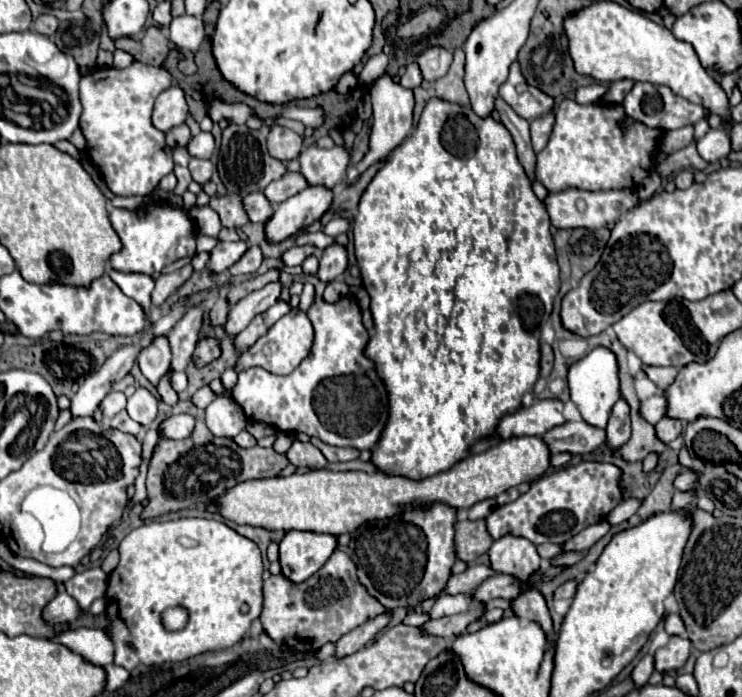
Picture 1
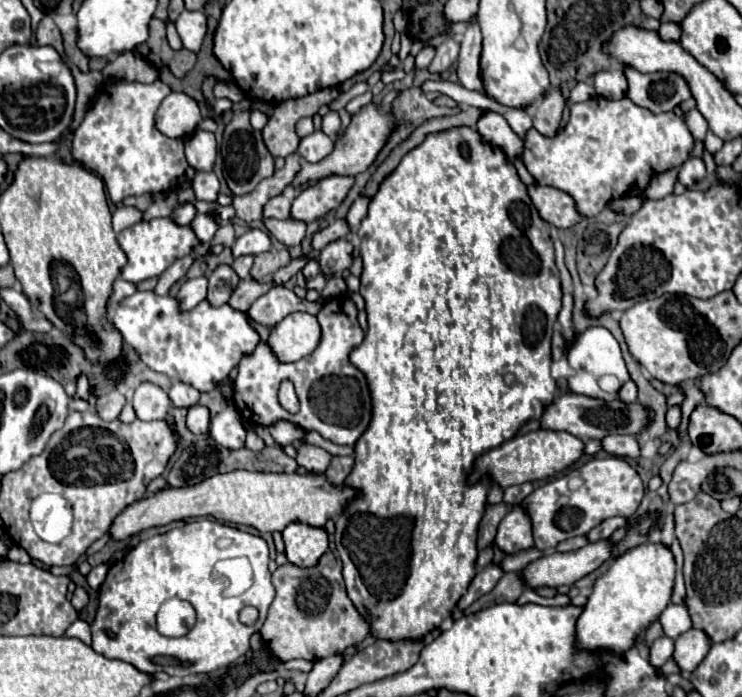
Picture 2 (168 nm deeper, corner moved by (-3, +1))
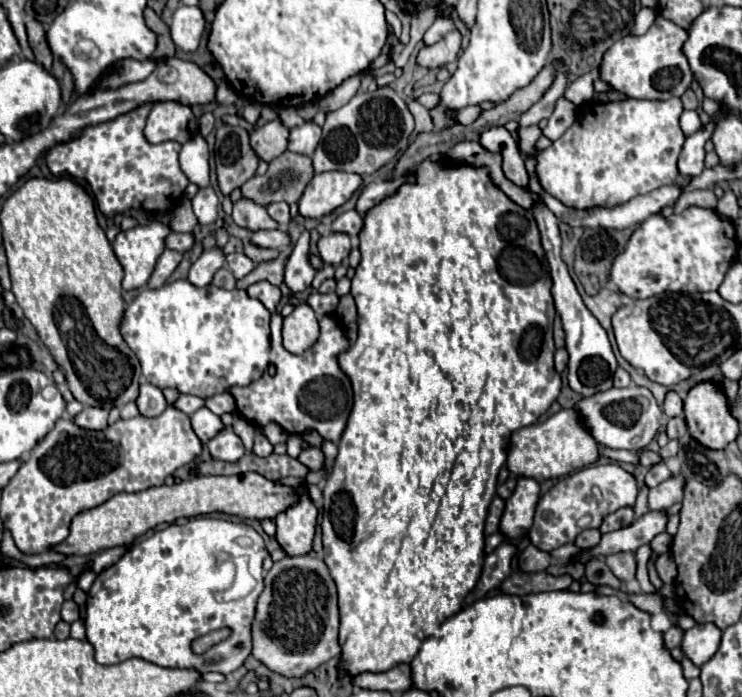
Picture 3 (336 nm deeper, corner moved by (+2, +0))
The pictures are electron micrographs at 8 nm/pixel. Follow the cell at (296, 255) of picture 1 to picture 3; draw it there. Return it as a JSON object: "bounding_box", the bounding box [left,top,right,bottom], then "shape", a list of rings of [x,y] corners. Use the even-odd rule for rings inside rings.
{"bounding_box":[332,210,364,240],"shape":[[[348,210],[344,214],[340,214],[334,224],[332,224],[332,230],[334,232],[346,232],[350,238],[356,238],[358,240],[358,234],[364,226],[364,218],[356,212],[356,210]]]}

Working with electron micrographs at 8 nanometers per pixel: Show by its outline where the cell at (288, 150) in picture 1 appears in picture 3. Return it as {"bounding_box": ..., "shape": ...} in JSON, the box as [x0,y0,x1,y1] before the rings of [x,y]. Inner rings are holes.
{"bounding_box":[250,120,288,160],"shape":[[[280,120],[268,122],[254,132],[250,132],[250,146],[260,160],[274,160],[278,158],[288,144],[288,128],[282,126]]]}

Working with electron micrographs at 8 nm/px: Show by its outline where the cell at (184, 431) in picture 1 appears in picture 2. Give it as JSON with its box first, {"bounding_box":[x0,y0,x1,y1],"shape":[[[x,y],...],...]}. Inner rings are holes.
{"bounding_box":[187,405,209,435],"shape":[[[195,405],[195,407],[189,407],[189,413],[187,413],[187,429],[195,435],[205,435],[207,429],[209,429],[209,409],[207,407],[201,407],[201,405]]]}

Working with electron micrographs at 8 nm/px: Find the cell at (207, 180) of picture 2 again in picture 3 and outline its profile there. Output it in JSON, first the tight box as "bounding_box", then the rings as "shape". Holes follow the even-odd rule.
{"bounding_box":[192,188,218,226],"shape":[[[202,188],[192,198],[192,208],[194,208],[194,214],[202,226],[218,220],[218,198],[212,188]]]}

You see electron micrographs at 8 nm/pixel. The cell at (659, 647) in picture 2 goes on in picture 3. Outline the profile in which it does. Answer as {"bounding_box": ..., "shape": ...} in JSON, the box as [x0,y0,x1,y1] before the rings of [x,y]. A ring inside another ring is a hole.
{"bounding_box":[664,626,684,650],"shape":[[[672,626],[668,632],[664,632],[664,644],[666,644],[666,648],[672,650],[672,648],[680,646],[682,636],[684,636],[684,632],[682,632],[682,628],[678,628],[678,626]]]}

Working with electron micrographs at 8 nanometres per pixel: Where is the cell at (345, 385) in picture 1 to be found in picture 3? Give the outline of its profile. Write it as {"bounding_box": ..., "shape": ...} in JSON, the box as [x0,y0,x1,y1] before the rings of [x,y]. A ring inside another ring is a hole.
{"bounding_box":[230,313,352,442],"shape":[[[279,313],[272,314],[270,362],[276,366],[276,376],[264,374],[250,386],[230,388],[230,394],[236,398],[238,412],[254,426],[266,426],[268,422],[276,422],[288,434],[304,434],[306,430],[316,430],[324,440],[338,442],[352,410],[352,386],[348,376],[340,370],[336,356],[348,350],[350,342],[338,322],[330,316],[324,316],[318,342],[304,354],[296,356],[284,350],[282,323],[283,317]]]}

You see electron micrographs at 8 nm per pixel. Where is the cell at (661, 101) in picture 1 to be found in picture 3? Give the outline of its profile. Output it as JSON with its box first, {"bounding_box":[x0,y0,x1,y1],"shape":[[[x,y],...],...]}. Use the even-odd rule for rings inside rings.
{"bounding_box":[600,16,692,100],"shape":[[[658,16],[646,34],[628,34],[604,52],[600,62],[600,80],[626,96],[640,100],[668,100],[682,96],[692,84],[692,70],[682,52],[686,36],[688,34],[674,22]]]}

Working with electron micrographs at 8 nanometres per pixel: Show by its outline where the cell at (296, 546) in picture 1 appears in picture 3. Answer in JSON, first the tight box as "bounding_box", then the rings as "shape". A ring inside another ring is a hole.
{"bounding_box":[274,486,318,556],"shape":[[[298,486],[294,492],[298,492],[298,504],[274,518],[278,526],[276,540],[288,556],[302,556],[312,550],[312,540],[318,524],[318,508],[310,500],[306,486]]]}

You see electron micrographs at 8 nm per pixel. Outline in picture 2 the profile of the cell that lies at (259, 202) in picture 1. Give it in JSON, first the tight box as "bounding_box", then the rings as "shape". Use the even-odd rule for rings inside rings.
{"bounding_box":[263,195,291,219],"shape":[[[275,195],[265,203],[263,217],[265,219],[287,219],[289,209],[291,209],[291,201],[285,195]]]}

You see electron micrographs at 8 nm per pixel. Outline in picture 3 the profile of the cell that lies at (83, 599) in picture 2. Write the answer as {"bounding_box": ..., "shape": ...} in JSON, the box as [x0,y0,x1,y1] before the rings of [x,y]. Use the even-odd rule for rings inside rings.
{"bounding_box":[62,600,78,624],"shape":[[[66,600],[62,604],[62,620],[68,622],[68,624],[72,624],[72,622],[78,620],[78,606],[76,606],[74,600]]]}

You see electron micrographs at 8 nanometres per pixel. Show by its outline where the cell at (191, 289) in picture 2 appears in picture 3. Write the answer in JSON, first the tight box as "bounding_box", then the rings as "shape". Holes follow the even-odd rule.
{"bounding_box":[188,246,226,286],"shape":[[[212,246],[212,248],[204,250],[204,252],[200,254],[200,258],[192,264],[190,274],[188,274],[188,280],[190,280],[192,284],[196,284],[196,286],[208,286],[208,284],[212,282],[214,272],[216,272],[220,266],[224,266],[224,262],[226,262],[226,258],[224,258],[222,248]]]}

